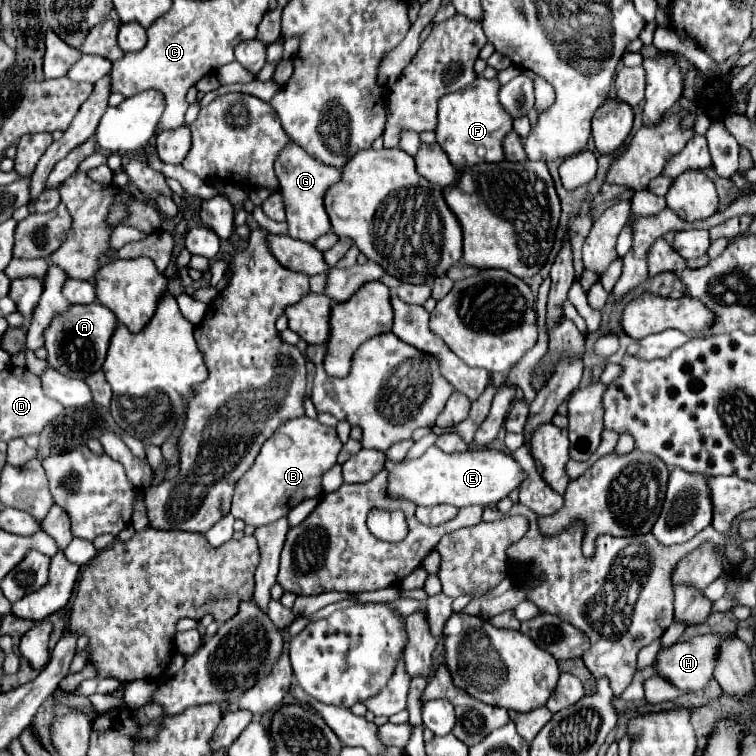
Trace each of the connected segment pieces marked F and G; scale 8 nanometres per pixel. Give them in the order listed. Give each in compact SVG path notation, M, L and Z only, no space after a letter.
M478 76L478 80L470 84L470 88L444 96L438 102L436 138L438 138L440 148L444 148L444 152L450 156L452 164L460 172L482 162L504 160L502 140L512 130L512 118L502 108L498 100L498 92L500 92L498 80L486 80L484 76Z
M294 142L286 148L286 152L282 152L274 170L278 172L282 196L286 200L286 208L288 208L286 210L288 236L314 244L320 236L324 236L332 230L330 218L324 208L324 194L330 186L340 182L342 170L326 168L326 164L318 164L318 160L314 160L312 156L306 156L306 152L302 152L302 148L298 148Z

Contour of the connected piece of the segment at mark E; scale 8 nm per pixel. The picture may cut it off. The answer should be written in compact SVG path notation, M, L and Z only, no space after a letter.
M438 446L426 450L422 458L416 460L400 460L386 462L388 470L388 498L406 498L416 506L436 506L436 504L452 504L456 508L480 504L494 506L502 498L510 496L520 488L526 478L524 470L518 462L500 450L468 450L462 454L442 452Z

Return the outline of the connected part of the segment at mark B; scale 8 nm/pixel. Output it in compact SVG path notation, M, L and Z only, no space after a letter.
M300 416L288 420L268 438L254 462L254 468L242 476L234 488L230 514L252 526L266 526L286 516L304 498L320 498L322 474L336 464L336 456L342 448L336 430L318 424L318 420Z

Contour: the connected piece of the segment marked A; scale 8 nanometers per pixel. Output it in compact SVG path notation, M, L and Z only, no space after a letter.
M98 302L82 304L82 306L74 304L70 312L66 312L66 316L58 316L58 320L54 320L54 324L50 324L50 328L46 330L48 364L70 378L84 380L86 376L102 370L106 350L116 328L118 328L118 320L114 312L110 312L106 306Z

